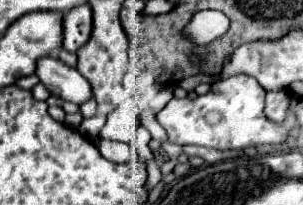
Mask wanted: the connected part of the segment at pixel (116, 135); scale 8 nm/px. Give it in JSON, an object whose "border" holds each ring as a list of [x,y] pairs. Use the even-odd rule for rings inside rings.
{"border":[[[121,104],[121,110],[115,108],[107,116],[107,124],[101,130],[103,138],[117,140],[117,142],[133,142],[135,128],[137,128],[137,114],[139,110],[129,104]]]}

